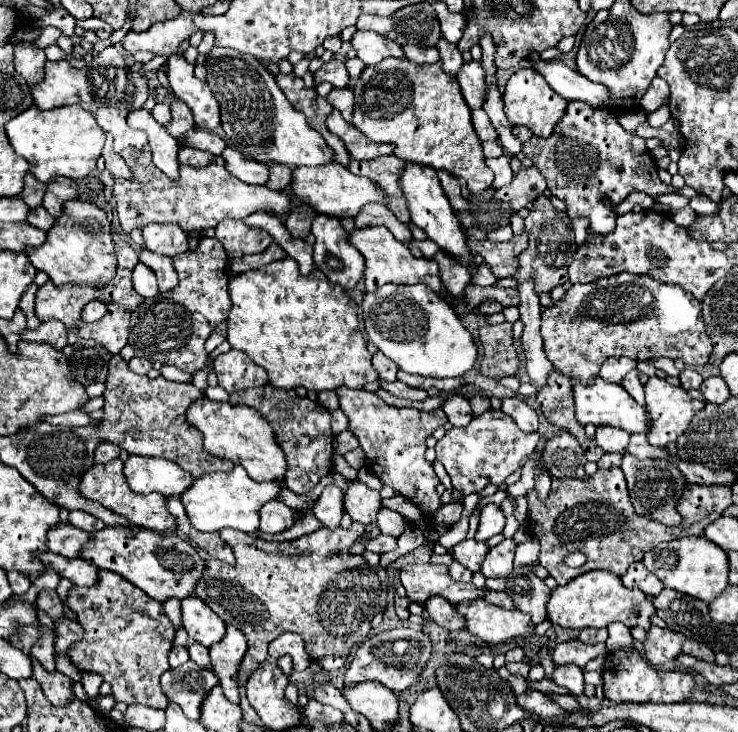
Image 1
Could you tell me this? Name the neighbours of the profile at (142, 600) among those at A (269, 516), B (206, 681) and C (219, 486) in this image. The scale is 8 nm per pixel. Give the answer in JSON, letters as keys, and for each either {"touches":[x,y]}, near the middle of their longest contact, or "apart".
{"A":"apart","B":{"touches":[161,685]},"C":"apart"}

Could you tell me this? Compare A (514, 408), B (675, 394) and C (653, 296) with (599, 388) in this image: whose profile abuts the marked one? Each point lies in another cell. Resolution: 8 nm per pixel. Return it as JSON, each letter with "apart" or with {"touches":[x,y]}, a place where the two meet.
{"A":"apart","B":{"touches":[648,418]},"C":{"touches":[587,383]}}

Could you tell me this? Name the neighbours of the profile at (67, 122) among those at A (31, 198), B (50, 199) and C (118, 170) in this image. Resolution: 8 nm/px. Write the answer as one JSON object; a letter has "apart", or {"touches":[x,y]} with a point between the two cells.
{"A":{"touches":[36,178]},"B":{"touches":[64,177]},"C":{"touches":[102,148]}}

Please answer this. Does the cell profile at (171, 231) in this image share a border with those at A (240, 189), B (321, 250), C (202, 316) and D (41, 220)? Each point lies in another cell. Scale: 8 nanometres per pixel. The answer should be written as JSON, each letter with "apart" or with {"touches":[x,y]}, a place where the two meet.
{"A":{"touches":[167,222]},"B":"apart","C":{"touches":[181,253]},"D":"apart"}

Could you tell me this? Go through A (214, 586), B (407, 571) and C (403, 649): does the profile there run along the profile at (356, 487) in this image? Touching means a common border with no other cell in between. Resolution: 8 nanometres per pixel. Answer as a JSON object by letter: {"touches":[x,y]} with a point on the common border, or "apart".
{"A":{"touches":[359,521]},"B":"apart","C":"apart"}

